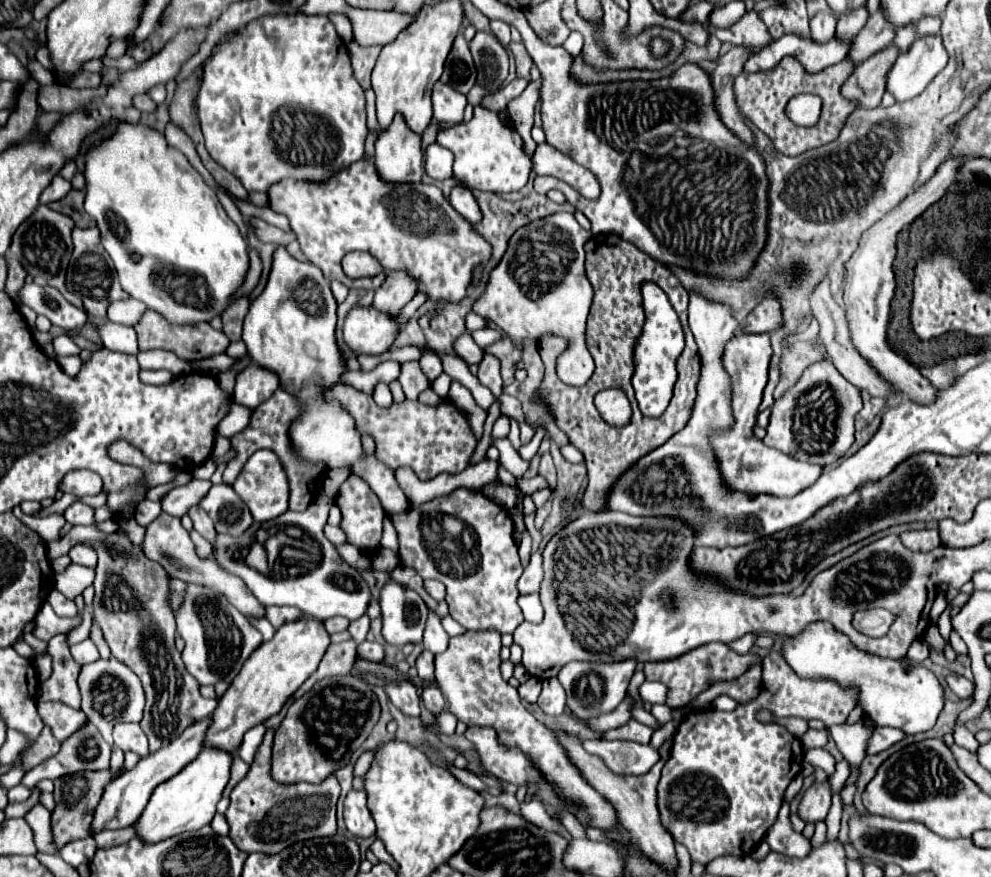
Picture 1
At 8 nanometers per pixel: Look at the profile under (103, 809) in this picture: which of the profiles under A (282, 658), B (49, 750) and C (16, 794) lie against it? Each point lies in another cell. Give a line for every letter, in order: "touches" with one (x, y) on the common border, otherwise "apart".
A: touches (207, 730)
B: apart
C: apart

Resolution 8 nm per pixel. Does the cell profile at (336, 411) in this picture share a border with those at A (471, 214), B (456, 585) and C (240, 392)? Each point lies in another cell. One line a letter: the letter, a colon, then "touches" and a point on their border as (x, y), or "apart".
A: apart
B: touches (399, 512)
C: touches (269, 370)

